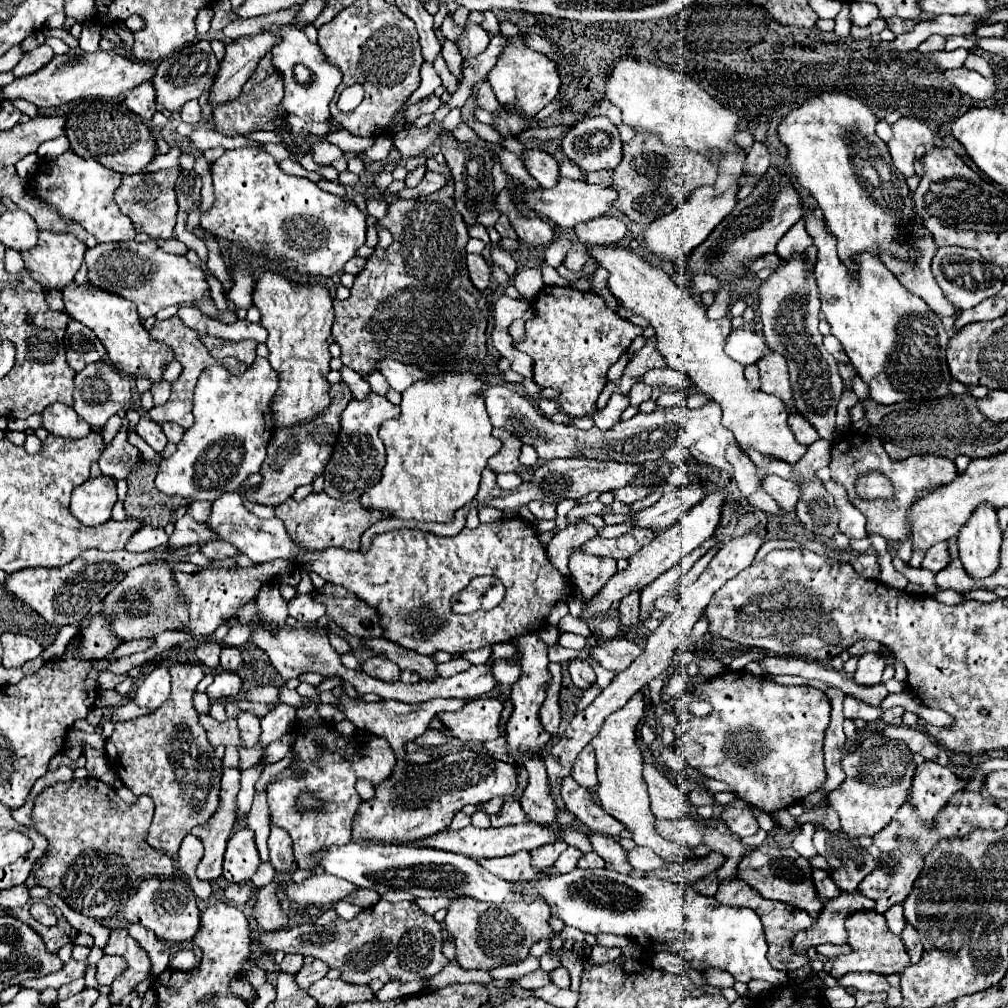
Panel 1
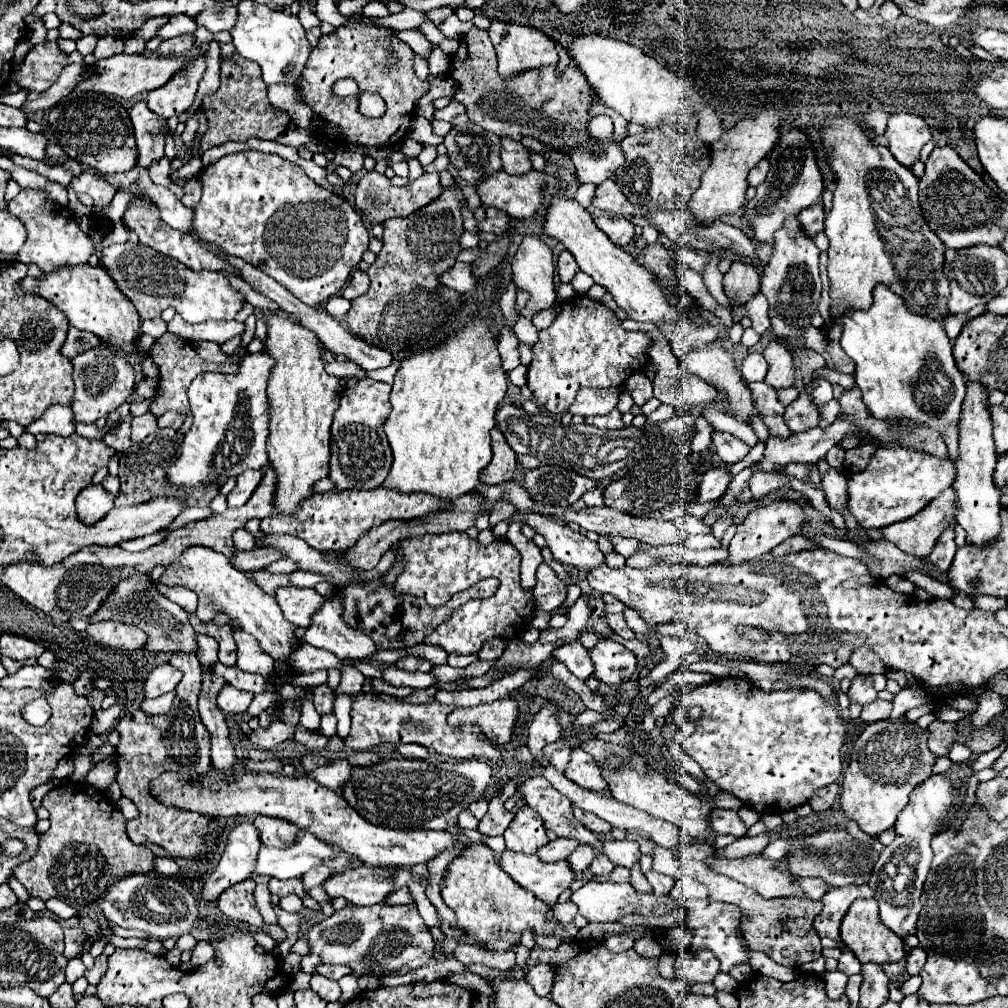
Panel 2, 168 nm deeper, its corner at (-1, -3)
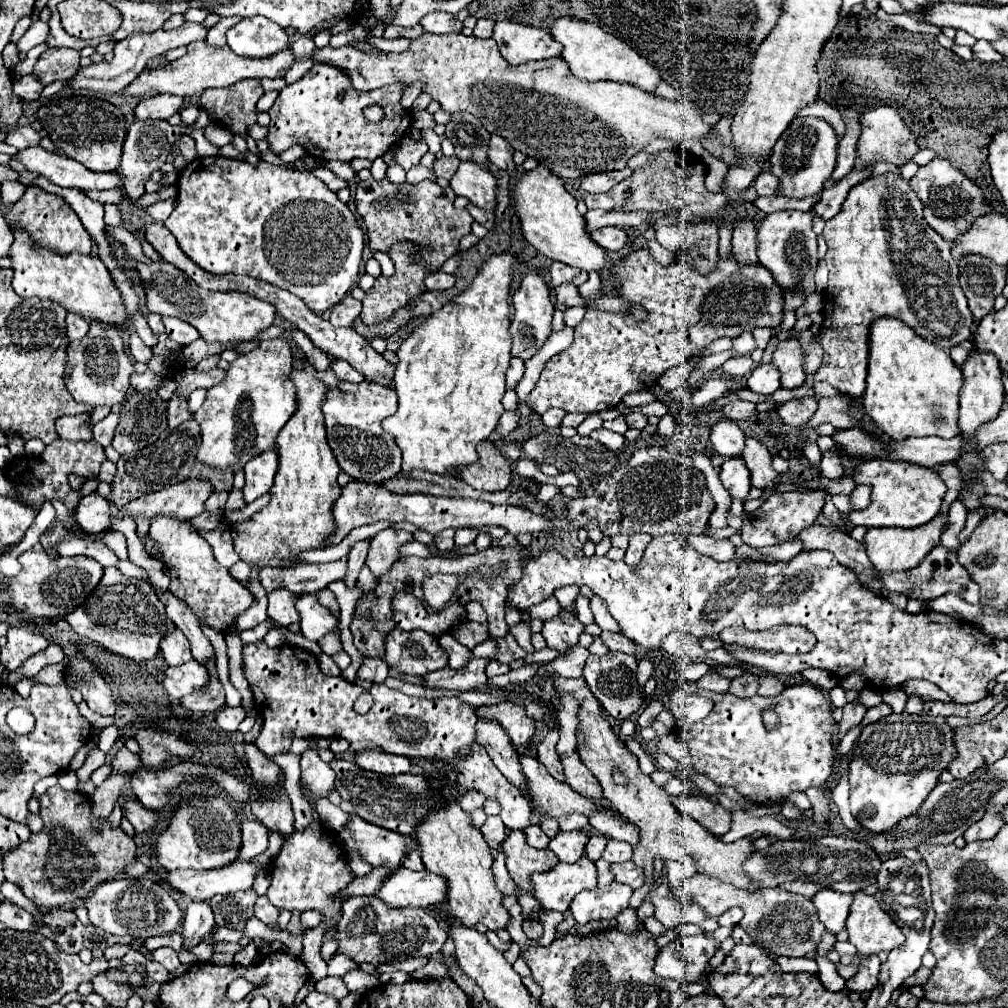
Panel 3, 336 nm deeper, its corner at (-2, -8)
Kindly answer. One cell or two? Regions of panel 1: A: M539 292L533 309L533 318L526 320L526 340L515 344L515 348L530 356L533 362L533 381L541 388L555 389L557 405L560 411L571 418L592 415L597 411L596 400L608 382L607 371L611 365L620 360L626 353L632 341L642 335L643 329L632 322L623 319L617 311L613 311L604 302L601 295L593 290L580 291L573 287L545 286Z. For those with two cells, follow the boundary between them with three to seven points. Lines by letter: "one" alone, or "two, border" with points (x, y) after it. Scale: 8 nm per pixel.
A: one

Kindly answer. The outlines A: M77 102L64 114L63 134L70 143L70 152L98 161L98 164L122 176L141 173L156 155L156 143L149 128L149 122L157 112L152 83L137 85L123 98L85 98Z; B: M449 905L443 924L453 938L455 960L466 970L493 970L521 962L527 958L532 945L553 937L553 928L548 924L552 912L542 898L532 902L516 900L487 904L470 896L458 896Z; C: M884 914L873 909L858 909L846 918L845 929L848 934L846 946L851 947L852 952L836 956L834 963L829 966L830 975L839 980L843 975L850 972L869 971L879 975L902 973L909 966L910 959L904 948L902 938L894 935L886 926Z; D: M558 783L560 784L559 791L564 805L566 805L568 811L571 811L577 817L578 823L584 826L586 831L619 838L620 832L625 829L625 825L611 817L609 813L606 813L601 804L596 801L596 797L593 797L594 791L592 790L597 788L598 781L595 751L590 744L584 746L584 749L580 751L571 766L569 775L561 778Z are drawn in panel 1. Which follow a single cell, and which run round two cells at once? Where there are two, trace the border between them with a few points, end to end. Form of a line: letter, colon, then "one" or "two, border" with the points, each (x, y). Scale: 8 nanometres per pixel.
A: two, border (123, 97), (125, 105), (148, 122)
B: one
C: one
D: two, border (569, 773), (579, 784), (591, 790)

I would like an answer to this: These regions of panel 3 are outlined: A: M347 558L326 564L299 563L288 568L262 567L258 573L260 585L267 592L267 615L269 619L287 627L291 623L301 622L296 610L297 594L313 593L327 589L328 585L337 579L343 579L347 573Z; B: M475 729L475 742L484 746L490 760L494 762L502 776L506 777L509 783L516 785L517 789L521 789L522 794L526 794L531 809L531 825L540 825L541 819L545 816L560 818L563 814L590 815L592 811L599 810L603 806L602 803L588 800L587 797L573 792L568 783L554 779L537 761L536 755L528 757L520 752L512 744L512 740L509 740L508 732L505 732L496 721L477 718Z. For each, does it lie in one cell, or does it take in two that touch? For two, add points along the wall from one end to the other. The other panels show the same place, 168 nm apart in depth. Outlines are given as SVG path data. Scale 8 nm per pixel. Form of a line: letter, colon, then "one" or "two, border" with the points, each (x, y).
A: two, border (267, 592), (275, 588), (286, 588), (296, 594)
B: two, border (520, 752), (518, 759), (526, 782), (526, 793)

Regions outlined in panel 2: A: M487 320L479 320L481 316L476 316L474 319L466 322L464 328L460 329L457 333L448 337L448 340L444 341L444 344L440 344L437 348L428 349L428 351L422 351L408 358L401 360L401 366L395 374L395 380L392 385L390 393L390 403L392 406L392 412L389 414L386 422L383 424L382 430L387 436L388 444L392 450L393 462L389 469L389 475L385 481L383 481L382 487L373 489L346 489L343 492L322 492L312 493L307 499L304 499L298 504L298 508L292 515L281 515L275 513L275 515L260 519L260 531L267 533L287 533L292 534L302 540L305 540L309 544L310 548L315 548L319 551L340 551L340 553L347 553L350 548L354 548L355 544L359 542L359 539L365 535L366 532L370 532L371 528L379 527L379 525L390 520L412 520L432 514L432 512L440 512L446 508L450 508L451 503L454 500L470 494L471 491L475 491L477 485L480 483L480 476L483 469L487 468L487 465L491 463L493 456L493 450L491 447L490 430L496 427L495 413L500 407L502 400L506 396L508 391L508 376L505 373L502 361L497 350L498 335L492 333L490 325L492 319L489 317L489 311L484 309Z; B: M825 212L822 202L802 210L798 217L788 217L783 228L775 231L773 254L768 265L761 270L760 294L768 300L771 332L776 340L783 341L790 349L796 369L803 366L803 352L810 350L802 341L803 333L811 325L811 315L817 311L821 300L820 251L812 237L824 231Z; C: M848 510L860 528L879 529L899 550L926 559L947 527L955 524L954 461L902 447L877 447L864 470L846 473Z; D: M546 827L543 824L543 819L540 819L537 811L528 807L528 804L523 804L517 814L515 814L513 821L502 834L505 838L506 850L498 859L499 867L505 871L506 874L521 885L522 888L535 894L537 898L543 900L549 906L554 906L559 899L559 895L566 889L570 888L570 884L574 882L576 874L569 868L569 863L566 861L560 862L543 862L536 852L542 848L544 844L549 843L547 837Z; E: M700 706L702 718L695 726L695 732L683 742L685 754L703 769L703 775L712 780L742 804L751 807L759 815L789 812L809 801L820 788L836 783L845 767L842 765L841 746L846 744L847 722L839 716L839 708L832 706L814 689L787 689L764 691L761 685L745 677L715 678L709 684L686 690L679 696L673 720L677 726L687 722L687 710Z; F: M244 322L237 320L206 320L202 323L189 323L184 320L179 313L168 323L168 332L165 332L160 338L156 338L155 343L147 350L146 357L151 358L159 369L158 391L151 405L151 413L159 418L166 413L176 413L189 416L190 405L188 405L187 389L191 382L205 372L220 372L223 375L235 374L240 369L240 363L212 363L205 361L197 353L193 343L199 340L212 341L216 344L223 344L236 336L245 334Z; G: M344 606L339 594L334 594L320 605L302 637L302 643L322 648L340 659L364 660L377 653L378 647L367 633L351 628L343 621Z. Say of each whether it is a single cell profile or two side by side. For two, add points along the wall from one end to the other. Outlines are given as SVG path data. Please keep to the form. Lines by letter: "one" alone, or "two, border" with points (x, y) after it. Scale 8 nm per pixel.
A: two, border (382, 487), (394, 488), (403, 493), (424, 492), (436, 498), (447, 500), (450, 503)
B: two, border (798, 217), (799, 227), (811, 237)
C: two, border (951, 487), (946, 487), (913, 515), (879, 529)
D: two, border (507, 850), (521, 851), (535, 854)
E: one
F: two, border (168, 332), (171, 331), (180, 335), (192, 343)
G: one

